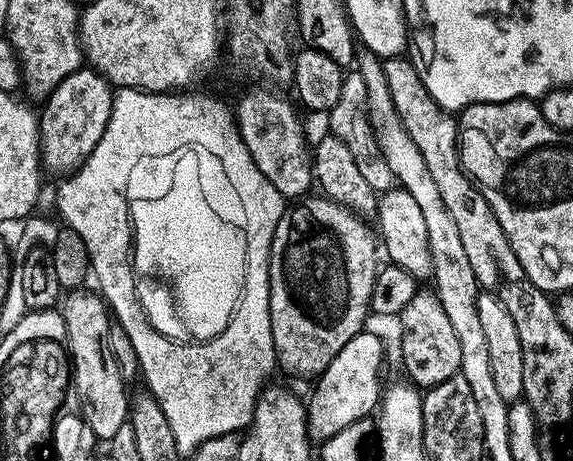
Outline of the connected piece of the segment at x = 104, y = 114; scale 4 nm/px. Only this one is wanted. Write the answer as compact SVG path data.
M81 69L70 73L56 86L43 104L44 112L38 115L42 163L52 171L75 172L94 153L94 145L102 141L102 133L110 121L113 88L97 71Z

